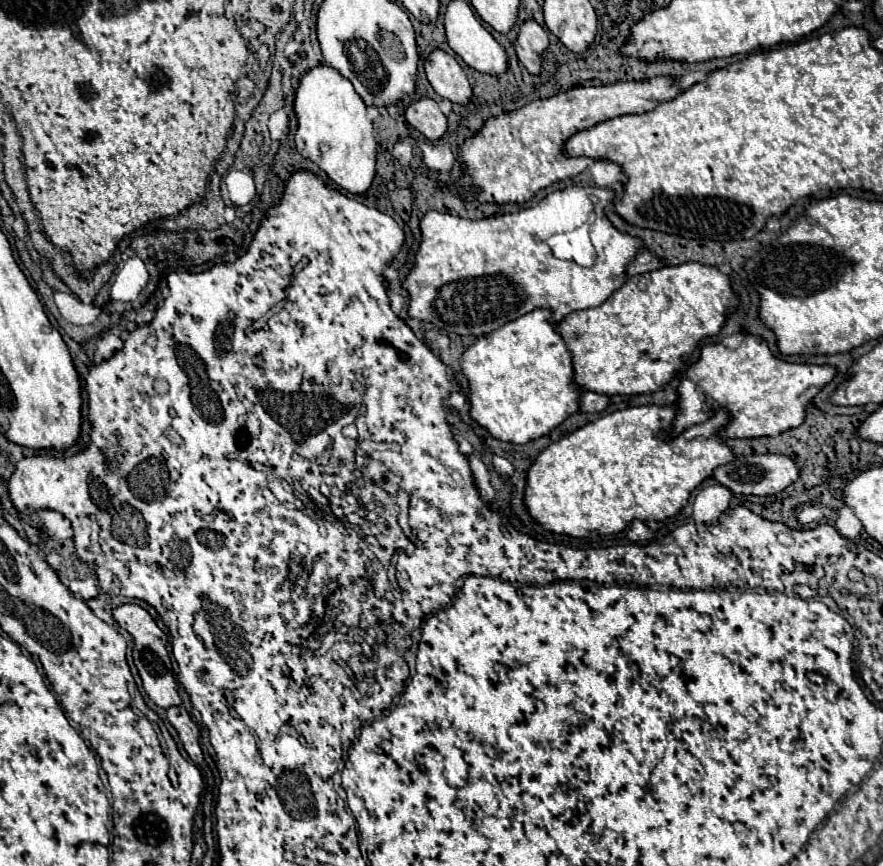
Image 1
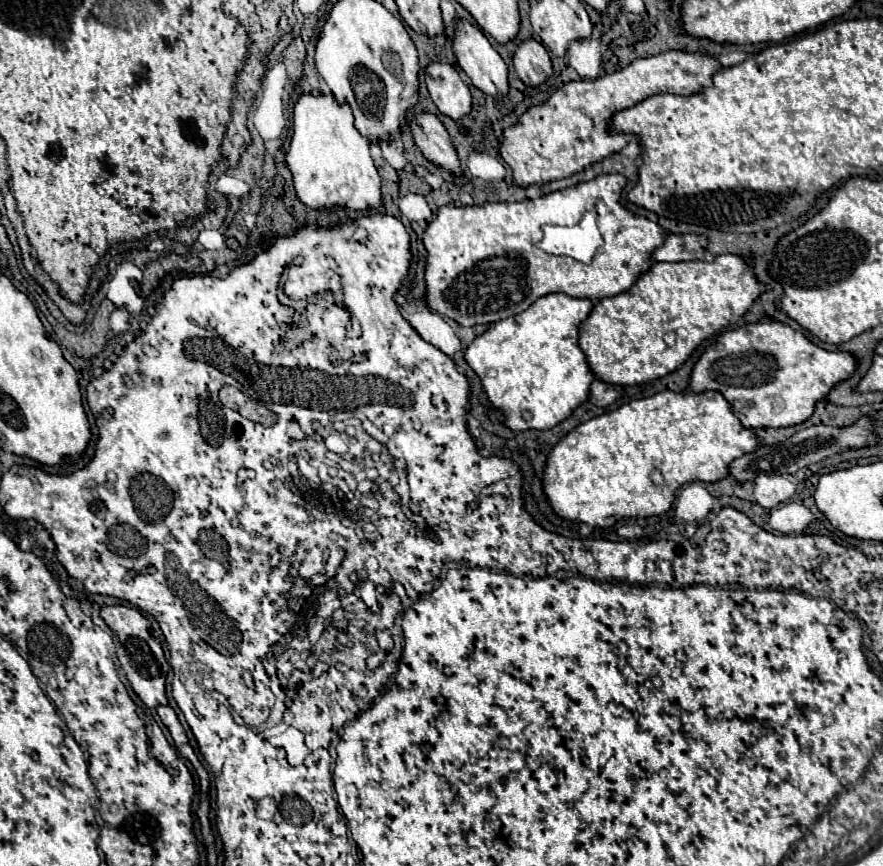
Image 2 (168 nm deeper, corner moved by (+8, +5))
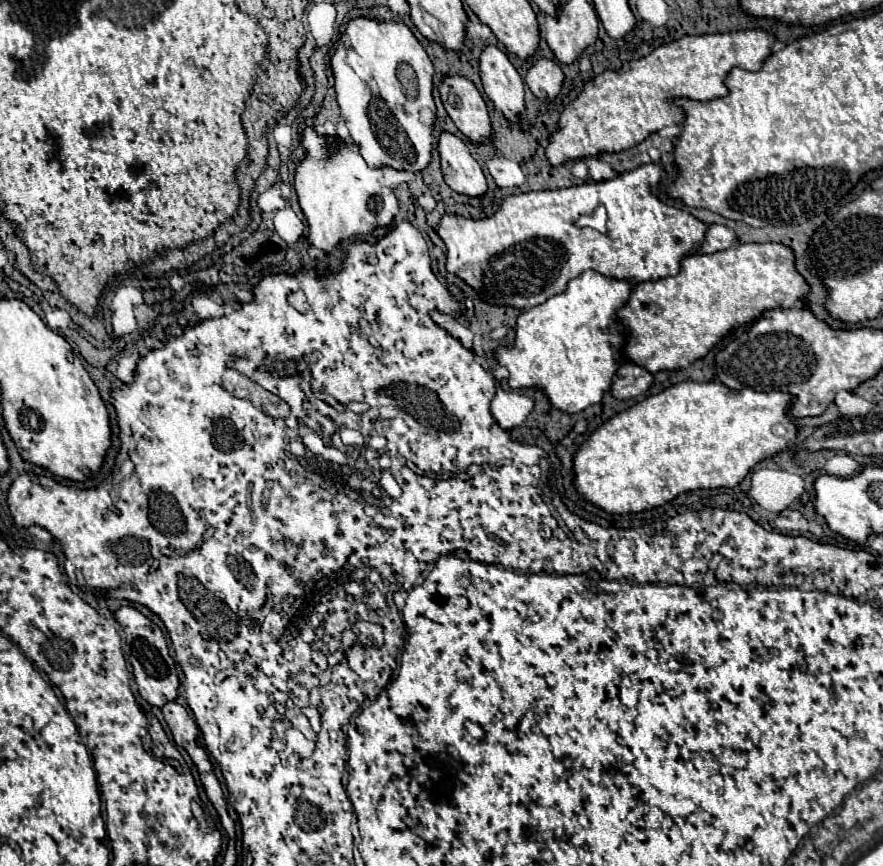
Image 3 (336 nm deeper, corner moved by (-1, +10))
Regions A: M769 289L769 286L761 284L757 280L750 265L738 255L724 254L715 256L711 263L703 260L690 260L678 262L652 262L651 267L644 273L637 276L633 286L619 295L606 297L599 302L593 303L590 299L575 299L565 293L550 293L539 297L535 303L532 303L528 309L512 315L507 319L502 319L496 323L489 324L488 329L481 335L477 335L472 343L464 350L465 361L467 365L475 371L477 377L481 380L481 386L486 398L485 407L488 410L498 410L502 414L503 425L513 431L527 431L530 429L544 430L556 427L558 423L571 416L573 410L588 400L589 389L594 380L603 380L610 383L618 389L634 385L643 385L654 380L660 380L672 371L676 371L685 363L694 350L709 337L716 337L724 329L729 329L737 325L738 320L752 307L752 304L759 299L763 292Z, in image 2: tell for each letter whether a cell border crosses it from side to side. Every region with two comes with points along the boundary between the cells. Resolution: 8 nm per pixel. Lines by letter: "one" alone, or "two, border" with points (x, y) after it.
A: two, border (594, 303), (578, 325), (577, 342), (584, 355), (588, 369), (595, 379)

